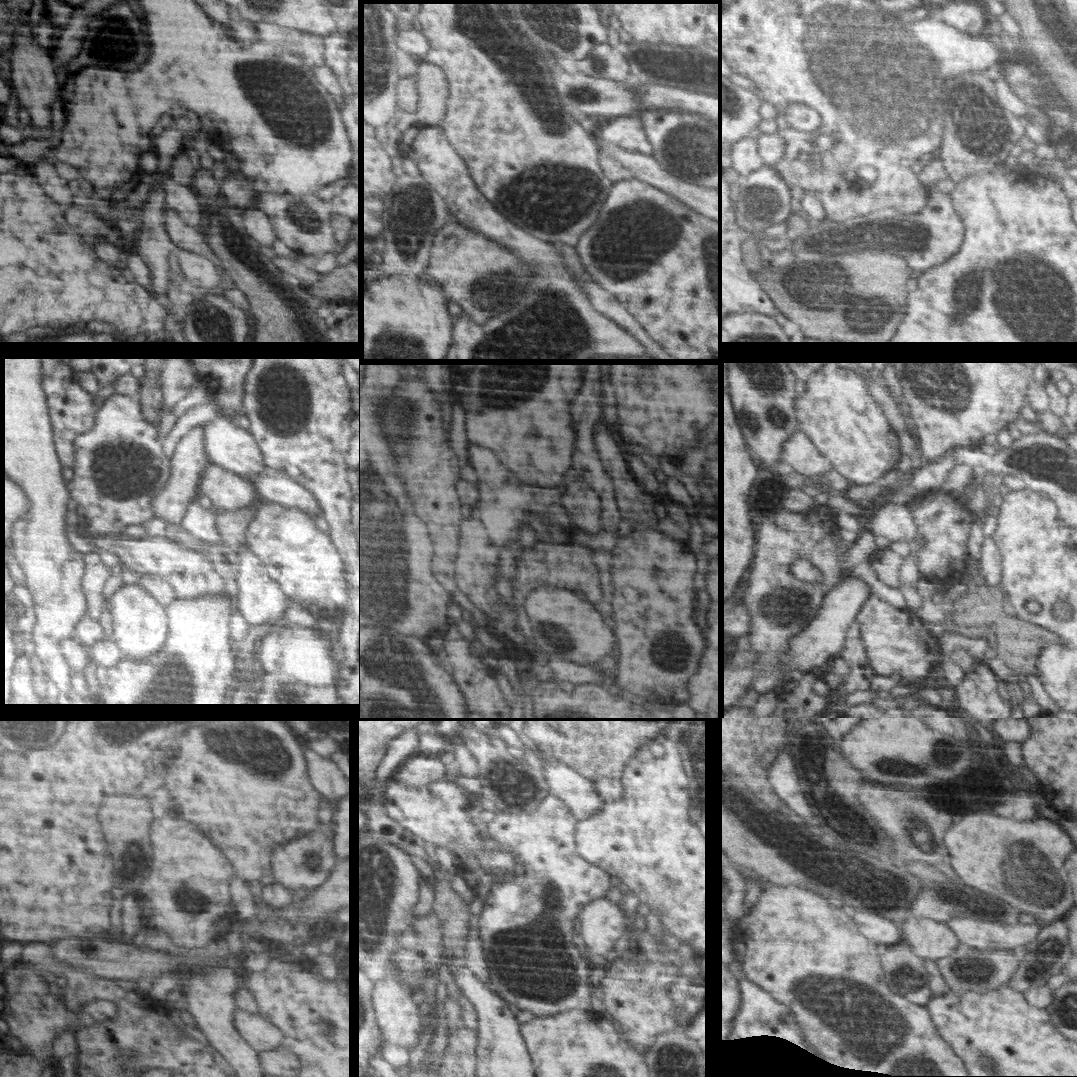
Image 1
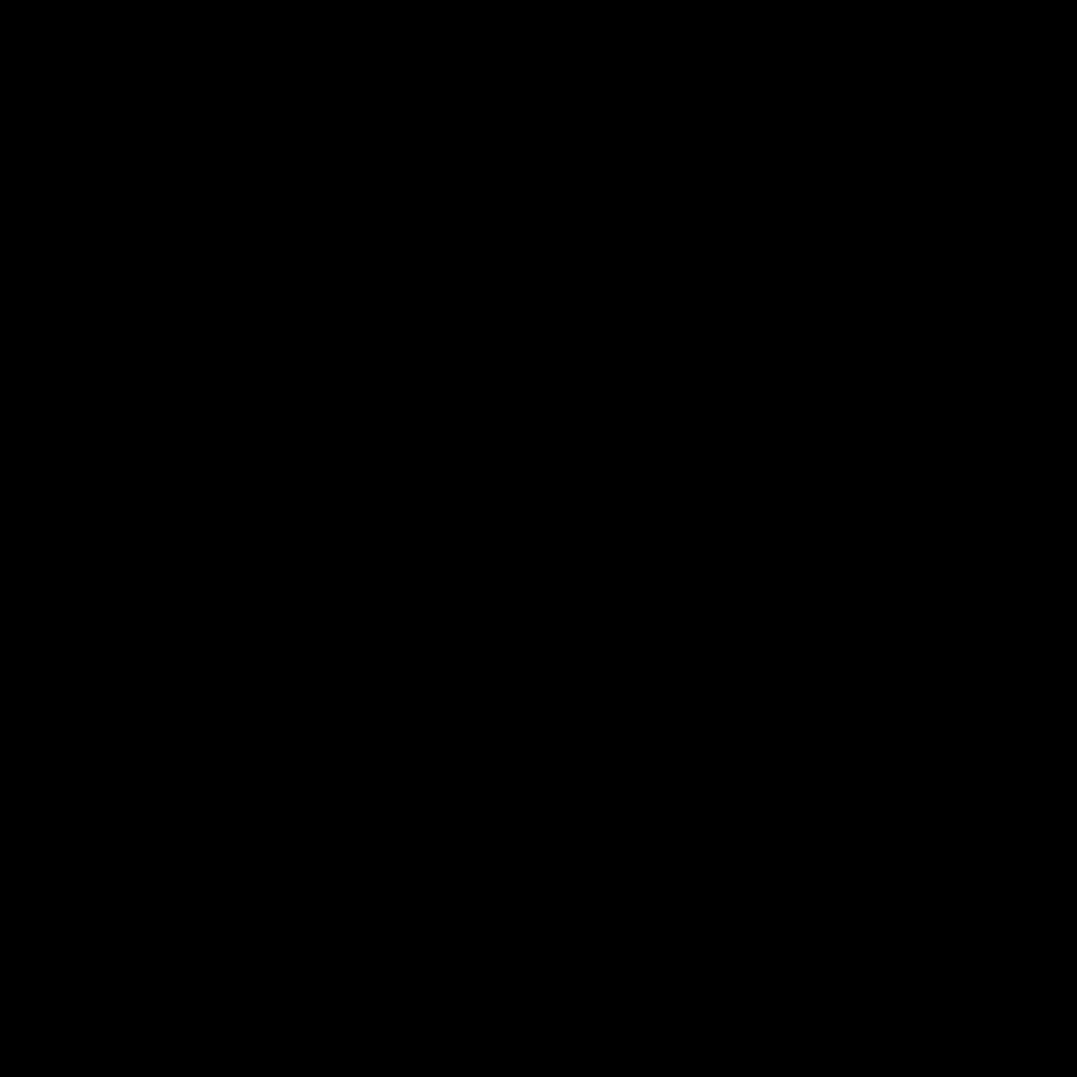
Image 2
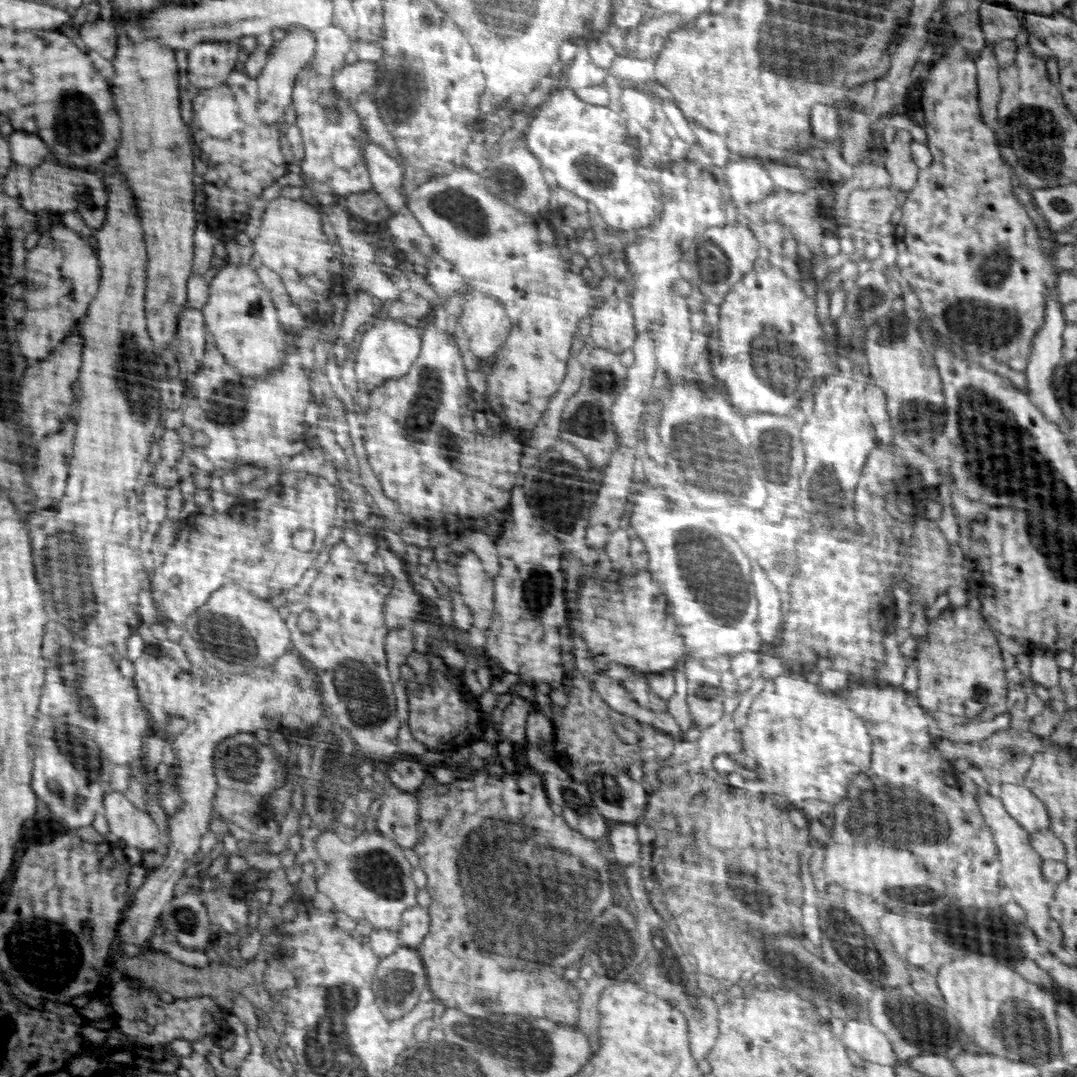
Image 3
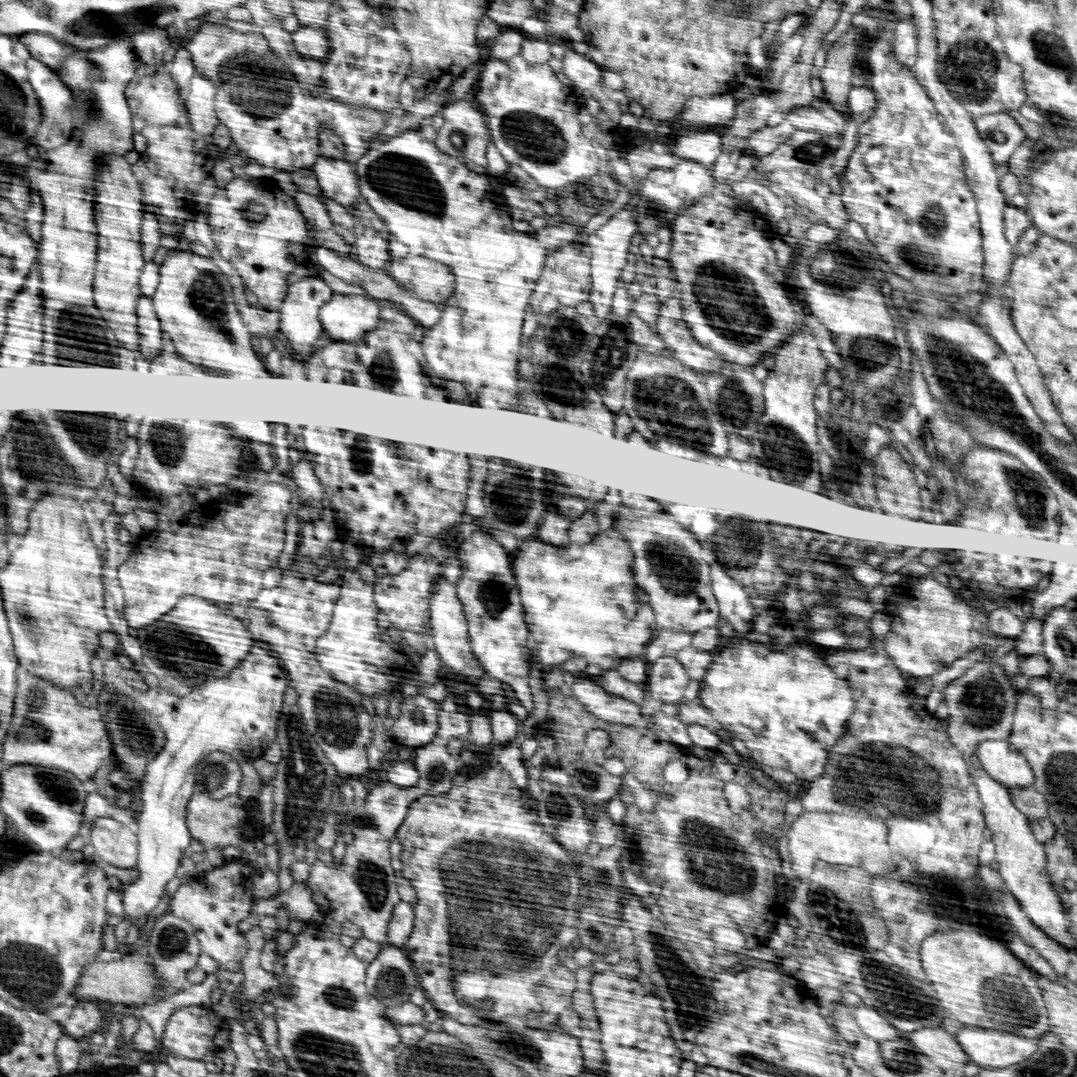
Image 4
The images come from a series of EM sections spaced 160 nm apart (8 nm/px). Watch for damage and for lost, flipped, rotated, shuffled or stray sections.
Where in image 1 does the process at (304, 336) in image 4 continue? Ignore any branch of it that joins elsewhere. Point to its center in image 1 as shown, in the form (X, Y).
(262, 601)

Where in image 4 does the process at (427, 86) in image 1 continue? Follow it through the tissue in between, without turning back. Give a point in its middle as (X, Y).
(837, 75)

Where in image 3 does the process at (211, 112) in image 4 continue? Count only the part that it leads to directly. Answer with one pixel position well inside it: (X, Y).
(276, 83)

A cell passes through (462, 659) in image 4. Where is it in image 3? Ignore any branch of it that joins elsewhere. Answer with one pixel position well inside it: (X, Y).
(478, 590)

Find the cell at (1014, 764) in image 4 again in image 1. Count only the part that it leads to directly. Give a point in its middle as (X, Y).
(263, 1036)

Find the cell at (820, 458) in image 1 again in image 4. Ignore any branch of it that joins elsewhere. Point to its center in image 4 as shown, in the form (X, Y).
(115, 843)

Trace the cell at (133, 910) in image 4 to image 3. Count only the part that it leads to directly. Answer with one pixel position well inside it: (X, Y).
(283, 698)

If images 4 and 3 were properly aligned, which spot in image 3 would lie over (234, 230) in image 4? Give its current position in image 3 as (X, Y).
(291, 248)

